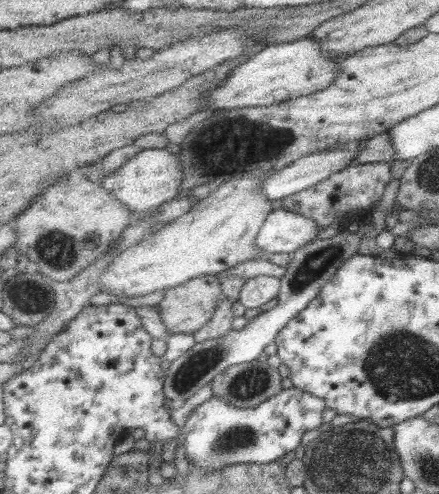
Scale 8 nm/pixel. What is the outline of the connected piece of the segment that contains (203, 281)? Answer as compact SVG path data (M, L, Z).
M205 275L193 278L186 284L166 291L158 309L167 324L167 331L171 334L184 333L194 336L199 333L201 328L209 324L209 321L213 320L213 315L221 302L221 296L223 296L221 282L218 275Z

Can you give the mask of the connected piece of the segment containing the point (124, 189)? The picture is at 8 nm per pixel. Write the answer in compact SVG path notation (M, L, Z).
M143 149L119 170L104 176L101 184L131 211L148 212L181 196L181 181L185 181L185 172L181 172L179 160L181 158L166 149Z

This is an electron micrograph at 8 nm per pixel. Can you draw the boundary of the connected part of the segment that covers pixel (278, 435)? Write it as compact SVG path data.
M296 386L283 389L260 405L244 409L213 394L191 411L182 427L186 458L205 470L221 470L233 464L275 464L299 448L305 432L317 430L323 424L325 408L329 408L325 398Z

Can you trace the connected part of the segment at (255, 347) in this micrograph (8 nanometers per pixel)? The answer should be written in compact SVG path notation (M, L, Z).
M360 228L356 233L345 229L334 238L317 238L297 250L291 255L288 272L282 279L277 306L274 309L262 311L255 318L250 319L240 330L231 330L220 338L197 343L192 350L172 362L171 367L167 370L168 377L164 388L166 398L173 401L175 405L181 404L185 400L189 400L203 386L207 386L207 384L211 386L215 377L225 372L230 366L245 364L245 362L258 359L263 352L269 353L274 348L282 328L285 328L293 318L297 317L299 312L303 312L327 285L327 282L330 282L337 270L357 254L357 250L361 246L361 238L363 238L363 232Z

